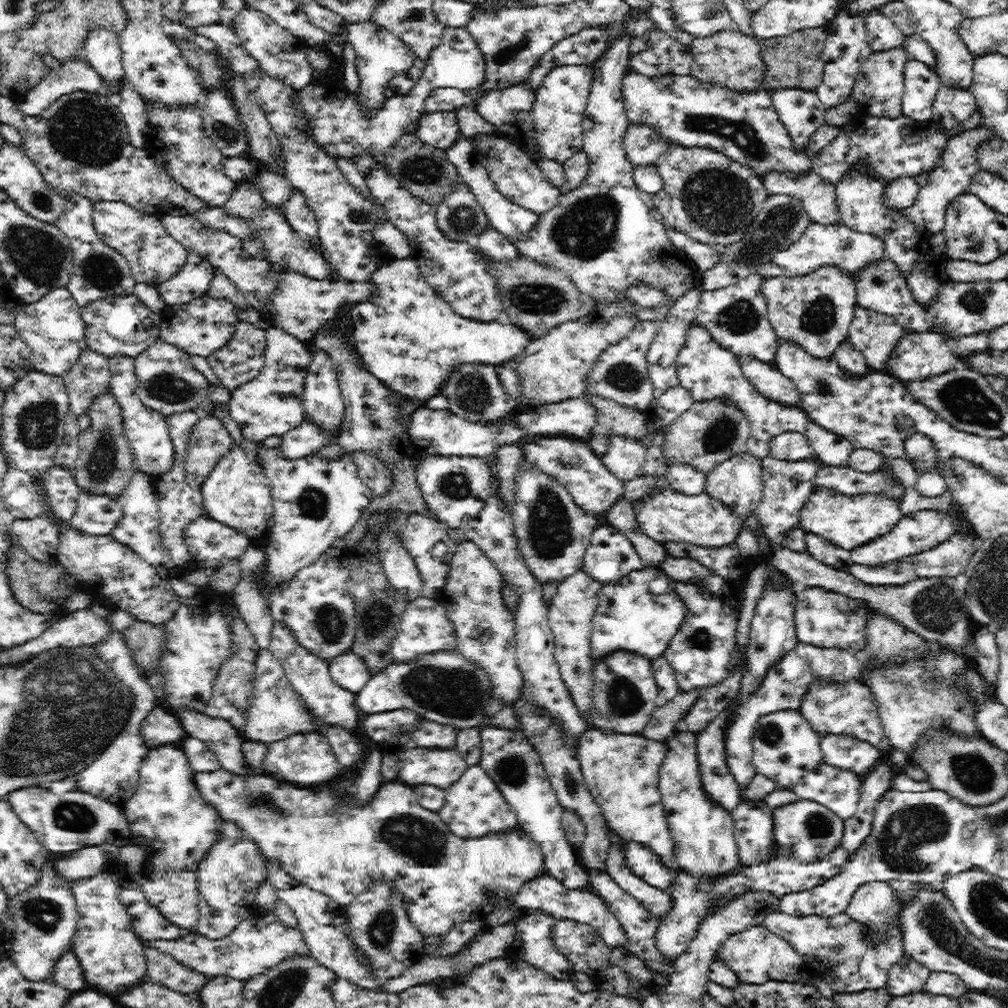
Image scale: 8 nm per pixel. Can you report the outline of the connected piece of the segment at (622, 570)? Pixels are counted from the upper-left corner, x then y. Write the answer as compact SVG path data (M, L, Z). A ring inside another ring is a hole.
M600 526L585 550L582 570L603 585L615 583L634 570L648 567L630 538L612 527Z

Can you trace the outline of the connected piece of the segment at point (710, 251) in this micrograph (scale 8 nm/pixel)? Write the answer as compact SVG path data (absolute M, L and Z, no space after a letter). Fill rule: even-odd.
M666 225L666 231L676 249L687 254L691 263L696 265L696 269L701 271L712 269L720 262L721 252L718 246L693 240L683 232L674 231L670 225Z

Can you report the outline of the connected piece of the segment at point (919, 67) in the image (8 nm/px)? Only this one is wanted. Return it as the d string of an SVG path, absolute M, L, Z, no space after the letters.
M908 59L903 77L903 115L917 121L930 121L933 102L942 85L939 76L927 64Z

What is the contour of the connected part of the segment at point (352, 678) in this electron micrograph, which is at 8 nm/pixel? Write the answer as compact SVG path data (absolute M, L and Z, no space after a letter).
M352 652L330 660L327 665L335 683L348 689L351 693L362 690L372 676L363 657Z

